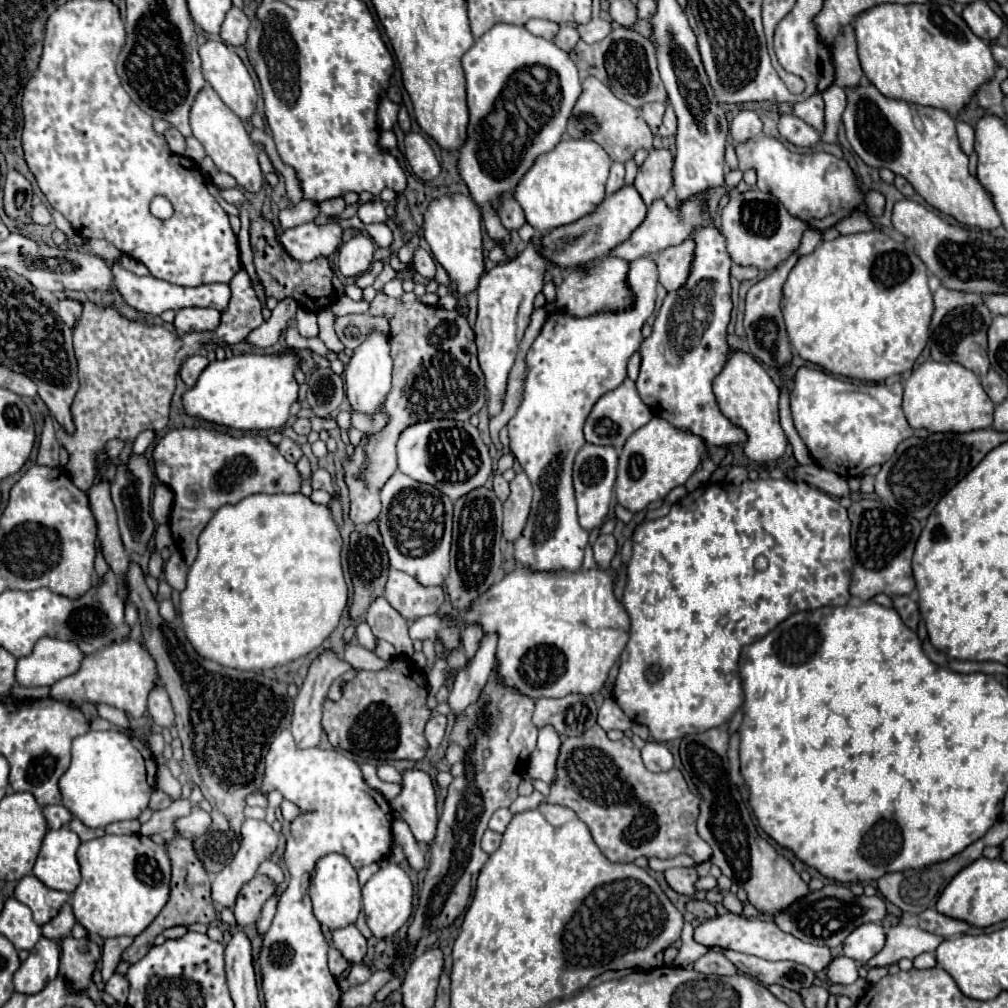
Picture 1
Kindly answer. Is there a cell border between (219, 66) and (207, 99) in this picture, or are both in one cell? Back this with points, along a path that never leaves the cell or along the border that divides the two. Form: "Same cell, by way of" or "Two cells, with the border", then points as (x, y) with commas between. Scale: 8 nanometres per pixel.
Two cells, with the border (208, 84), (221, 97), (223, 103), (246, 122)

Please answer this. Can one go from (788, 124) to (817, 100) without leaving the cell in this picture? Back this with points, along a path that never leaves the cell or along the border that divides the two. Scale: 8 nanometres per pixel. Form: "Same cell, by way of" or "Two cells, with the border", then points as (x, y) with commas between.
Two cells, with the border (793, 112), (820, 134)

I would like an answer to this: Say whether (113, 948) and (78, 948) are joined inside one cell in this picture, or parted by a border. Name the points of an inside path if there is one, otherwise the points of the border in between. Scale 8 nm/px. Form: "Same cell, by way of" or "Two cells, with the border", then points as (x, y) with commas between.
Two cells, with the border (99, 969), (102, 960), (101, 943)

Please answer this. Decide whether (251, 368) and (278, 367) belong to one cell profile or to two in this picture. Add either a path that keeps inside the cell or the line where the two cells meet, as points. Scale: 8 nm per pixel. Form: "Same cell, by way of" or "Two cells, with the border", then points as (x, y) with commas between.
Same cell, by way of (265, 365)

